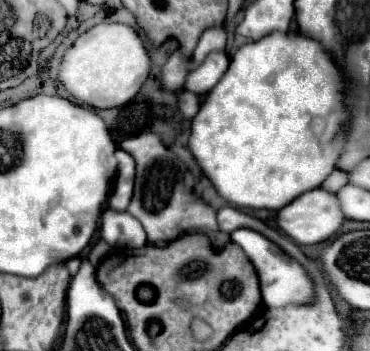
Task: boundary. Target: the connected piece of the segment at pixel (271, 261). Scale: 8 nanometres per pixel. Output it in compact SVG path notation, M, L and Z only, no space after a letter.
M247 228L231 232L231 240L235 244L239 244L243 248L243 252L249 256L249 260L253 262L253 266L257 270L257 276L259 276L261 296L263 296L265 306L275 308L275 306L287 306L291 302L293 304L309 304L311 302L311 298L313 298L313 282L311 282L311 278L279 246L275 246L271 240L267 240L259 232L253 232L253 230L247 230Z

